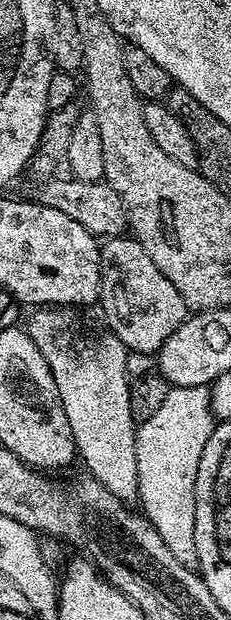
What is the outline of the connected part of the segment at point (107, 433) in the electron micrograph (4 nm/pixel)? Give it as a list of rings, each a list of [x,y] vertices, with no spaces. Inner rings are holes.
[[[42,306],[31,312],[34,313],[24,324],[24,331],[36,342],[36,350],[44,354],[44,362],[48,362],[68,426],[72,426],[77,455],[86,463],[83,464],[85,471],[108,486],[116,498],[124,502],[137,501],[136,421],[128,402],[128,350],[124,342],[109,330],[97,332],[89,328],[74,310]]]

